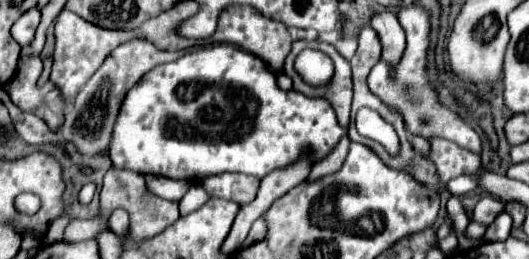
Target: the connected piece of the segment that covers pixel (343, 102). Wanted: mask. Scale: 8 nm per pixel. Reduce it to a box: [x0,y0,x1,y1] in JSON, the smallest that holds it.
[283,40,353,128]

